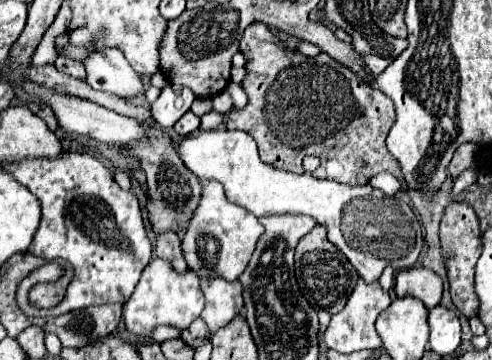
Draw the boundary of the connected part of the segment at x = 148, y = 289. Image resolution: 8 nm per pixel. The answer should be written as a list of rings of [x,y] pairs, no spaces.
[[[153,258],[145,266],[133,296],[123,304],[125,326],[129,332],[139,334],[139,336],[151,336],[151,330],[159,324],[189,326],[195,318],[199,318],[203,302],[205,300],[201,294],[199,278],[191,268],[185,272],[177,272],[167,260]]]

